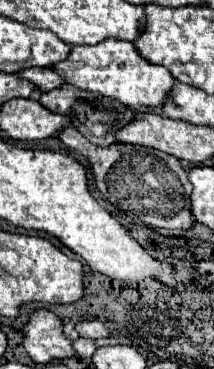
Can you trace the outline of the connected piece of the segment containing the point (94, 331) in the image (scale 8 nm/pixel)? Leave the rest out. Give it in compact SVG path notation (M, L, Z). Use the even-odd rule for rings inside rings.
M85 319L85 321L79 321L75 325L75 331L79 333L79 337L89 337L89 339L99 339L99 337L109 337L109 331L107 327L97 321L97 319Z

